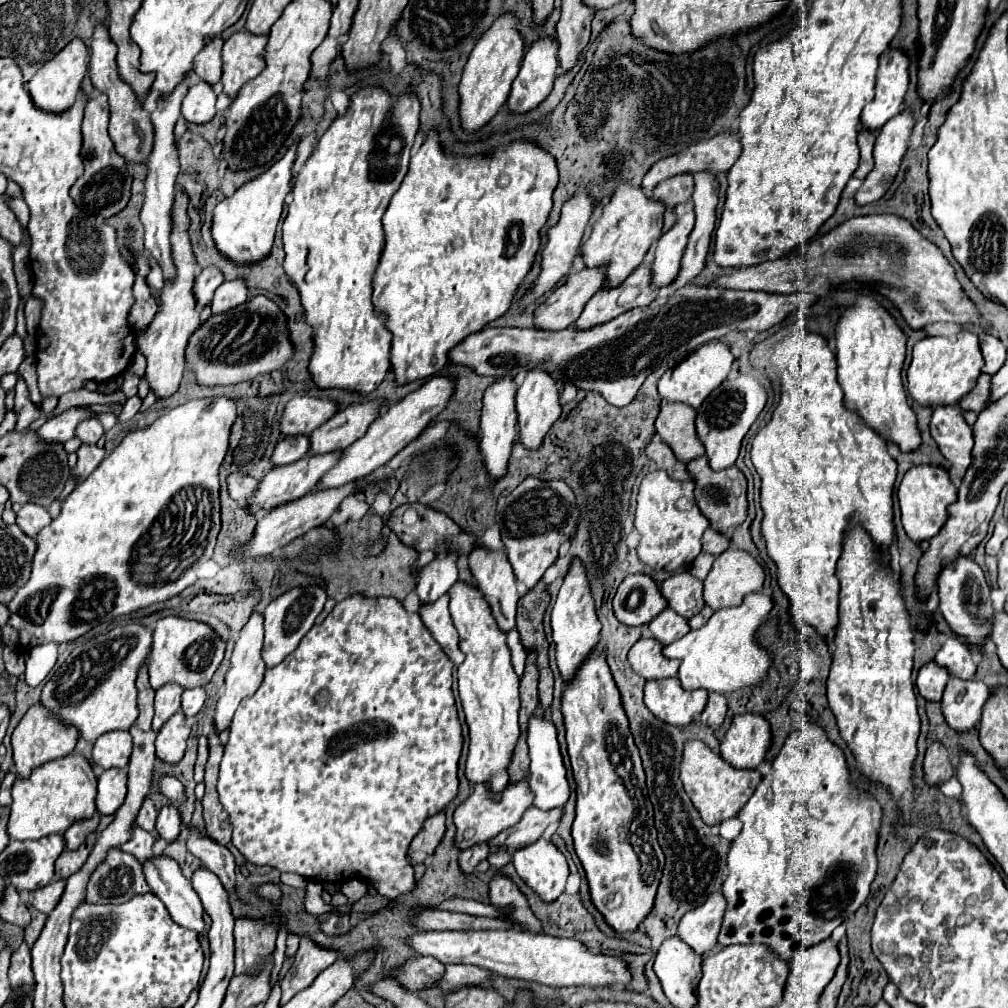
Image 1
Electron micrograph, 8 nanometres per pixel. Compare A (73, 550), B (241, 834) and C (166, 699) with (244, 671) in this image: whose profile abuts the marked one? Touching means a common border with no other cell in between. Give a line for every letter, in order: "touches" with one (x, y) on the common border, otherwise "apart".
A: apart
B: touches (247, 696)
C: apart

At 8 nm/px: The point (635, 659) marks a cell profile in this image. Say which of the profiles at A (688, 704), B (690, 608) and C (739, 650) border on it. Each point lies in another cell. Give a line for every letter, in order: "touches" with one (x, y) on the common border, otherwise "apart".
A: touches (660, 678)
B: apart
C: touches (672, 659)

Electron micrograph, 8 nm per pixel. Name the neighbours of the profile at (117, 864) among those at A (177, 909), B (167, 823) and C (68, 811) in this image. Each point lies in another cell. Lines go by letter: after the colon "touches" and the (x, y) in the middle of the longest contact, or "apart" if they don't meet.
A: touches (146, 878)
B: apart
C: apart

